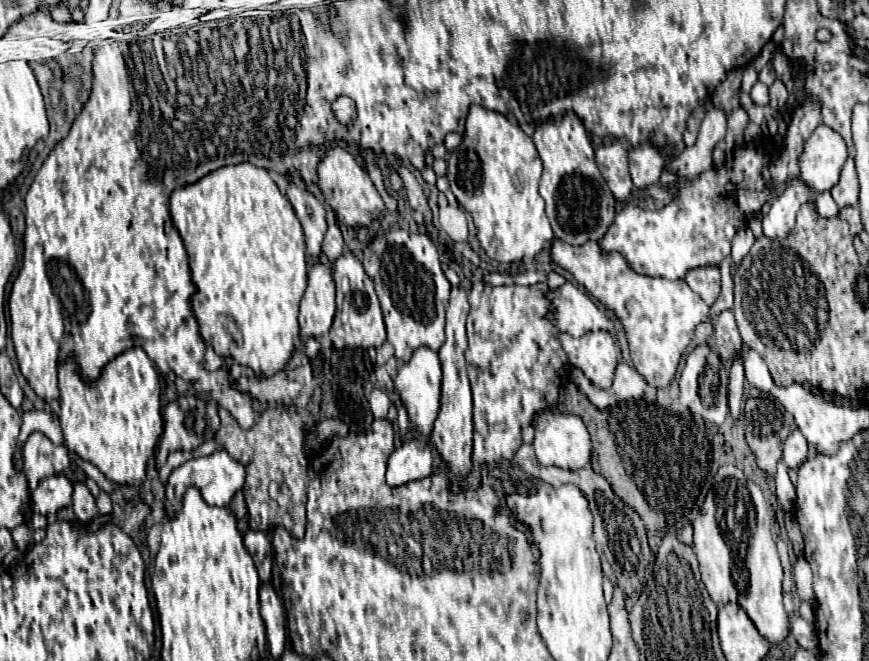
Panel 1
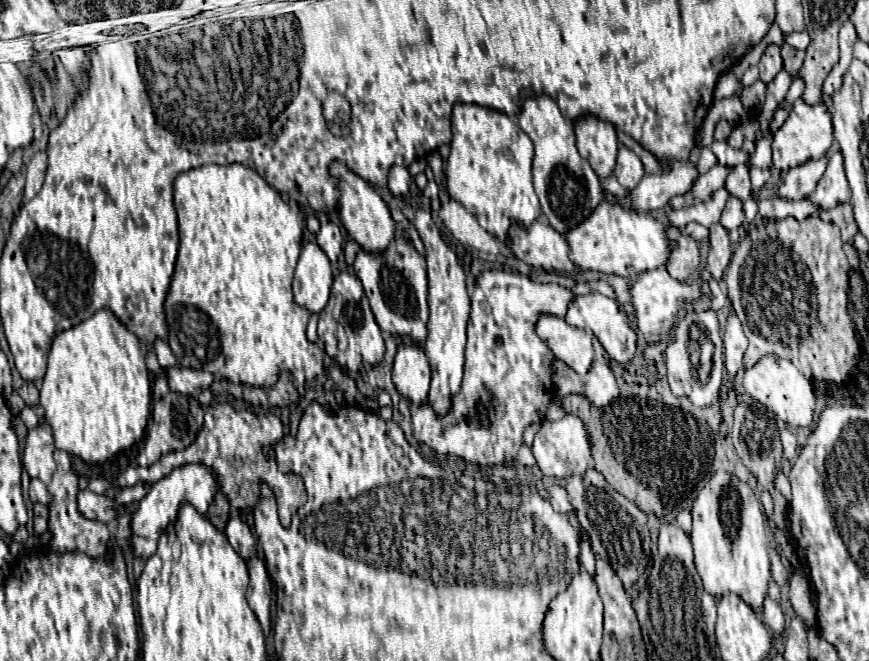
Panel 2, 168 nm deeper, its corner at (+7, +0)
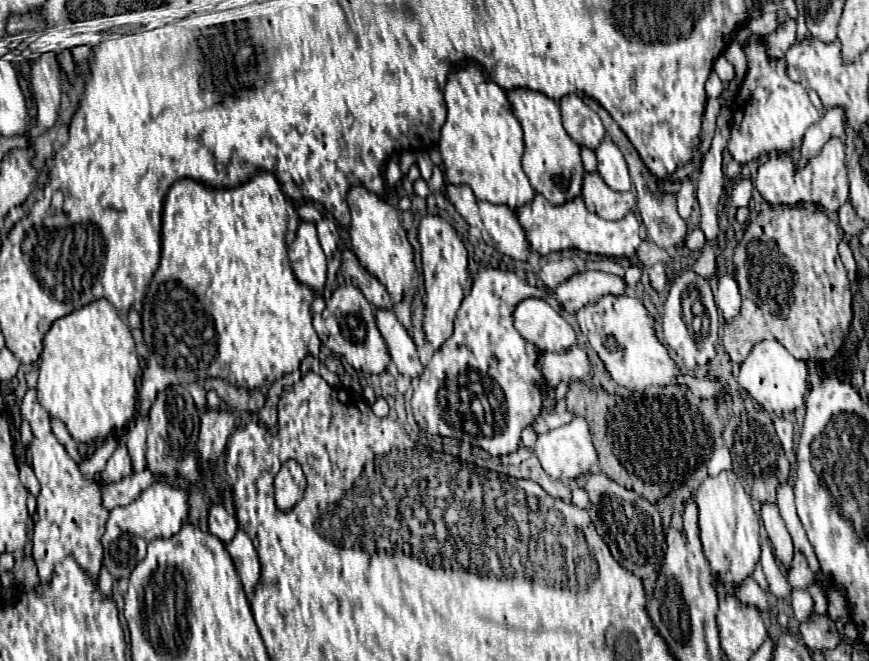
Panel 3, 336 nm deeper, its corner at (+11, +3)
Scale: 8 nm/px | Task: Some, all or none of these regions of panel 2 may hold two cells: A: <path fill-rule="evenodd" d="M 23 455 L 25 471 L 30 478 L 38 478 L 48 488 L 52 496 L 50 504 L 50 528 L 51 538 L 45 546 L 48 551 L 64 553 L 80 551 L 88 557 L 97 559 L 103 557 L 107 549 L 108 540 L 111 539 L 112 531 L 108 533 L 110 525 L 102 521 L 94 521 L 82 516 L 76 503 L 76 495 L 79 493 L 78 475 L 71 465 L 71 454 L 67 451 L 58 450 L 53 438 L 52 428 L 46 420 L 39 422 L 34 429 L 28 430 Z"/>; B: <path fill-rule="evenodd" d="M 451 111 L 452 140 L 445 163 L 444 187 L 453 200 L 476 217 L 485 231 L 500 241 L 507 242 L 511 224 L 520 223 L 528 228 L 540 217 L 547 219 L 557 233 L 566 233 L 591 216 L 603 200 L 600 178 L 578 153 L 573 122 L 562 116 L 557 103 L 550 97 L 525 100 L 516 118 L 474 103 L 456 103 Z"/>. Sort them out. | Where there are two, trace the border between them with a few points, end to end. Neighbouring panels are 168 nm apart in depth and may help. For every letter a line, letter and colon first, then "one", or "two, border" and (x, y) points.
A: one
B: two, border (516, 118), (519, 127), (533, 146), (530, 171), (542, 216)

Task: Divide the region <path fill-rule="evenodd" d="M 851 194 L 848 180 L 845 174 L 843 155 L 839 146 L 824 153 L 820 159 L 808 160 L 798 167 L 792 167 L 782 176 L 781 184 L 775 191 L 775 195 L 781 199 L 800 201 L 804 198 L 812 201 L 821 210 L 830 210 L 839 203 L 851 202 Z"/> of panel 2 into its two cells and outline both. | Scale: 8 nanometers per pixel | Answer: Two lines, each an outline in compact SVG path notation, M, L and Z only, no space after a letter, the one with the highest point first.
M834 145L824 175L818 181L816 189L807 198L821 211L833 209L839 203L851 202L851 194L845 174L843 155L839 146Z
M831 150L824 153L820 159L808 160L798 167L792 167L782 176L781 184L775 195L781 199L800 201L816 189L818 181L828 166Z

